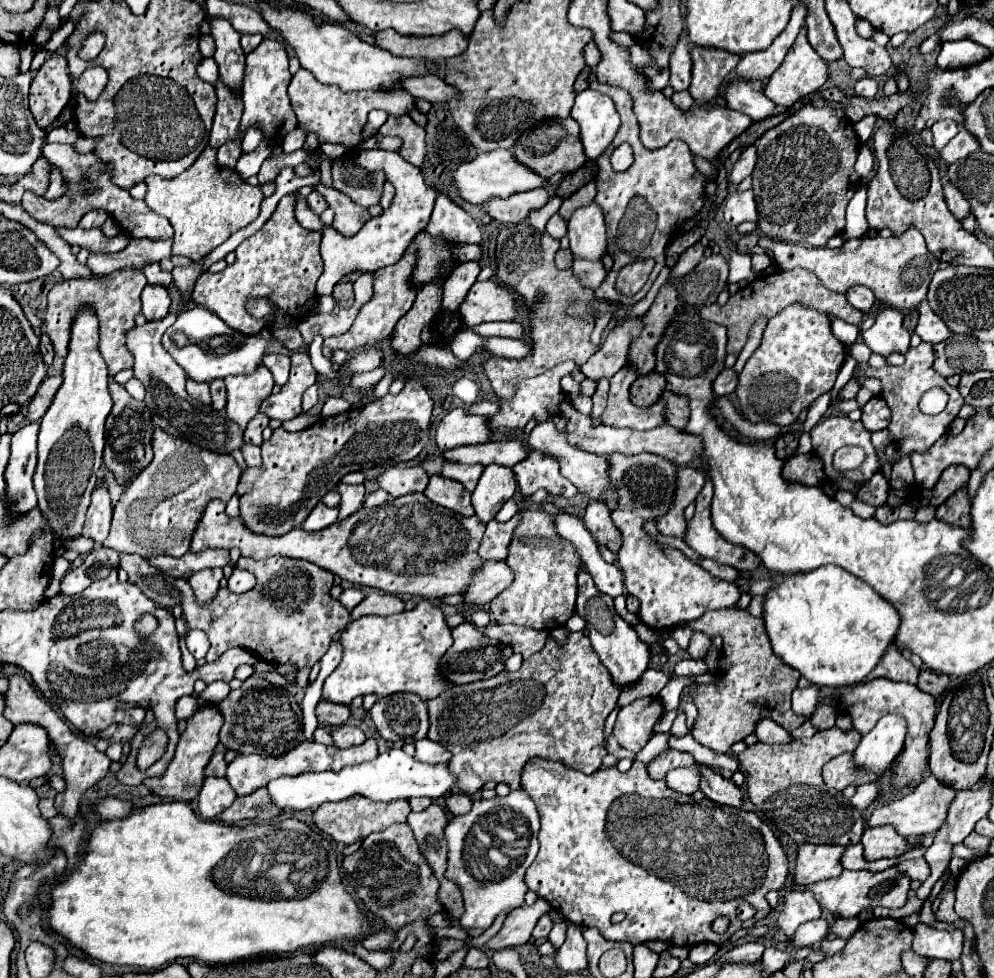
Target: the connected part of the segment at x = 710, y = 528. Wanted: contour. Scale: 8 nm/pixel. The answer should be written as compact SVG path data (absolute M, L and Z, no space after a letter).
M706 480L702 492L696 498L696 512L694 518L688 522L684 542L702 558L710 558L718 564L730 564L736 570L754 570L760 564L760 558L742 546L732 546L714 528L710 514L712 492L712 480Z

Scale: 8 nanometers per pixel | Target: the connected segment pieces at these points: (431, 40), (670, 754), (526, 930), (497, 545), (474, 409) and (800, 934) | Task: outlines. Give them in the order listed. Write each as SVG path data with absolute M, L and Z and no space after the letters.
M394 30L376 32L376 46L388 50L392 56L400 58L428 58L444 62L460 54L468 44L468 38L458 30L444 36L402 36Z
M670 748L654 758L654 762L647 765L647 770L651 778L659 780L666 777L670 768L690 767L692 764L694 764L692 754Z
M538 898L532 906L520 906L516 910L512 910L506 920L504 926L500 928L500 932L486 944L486 948L492 950L502 950L502 948L512 948L518 944L526 944L530 940L530 934L536 926L536 922L548 914L552 908L548 906L548 902L544 898Z
M516 512L508 522L490 520L486 528L484 542L480 544L480 558L482 560L504 560L508 556L508 546L512 542L516 526L522 522L522 512Z
M482 400L474 406L468 408L470 414L484 414L484 416L492 416L492 414L498 414L500 412L500 404L498 402L488 402L488 400Z
M818 918L800 926L800 930L796 930L792 938L792 944L798 948L814 946L814 944L820 944L828 936L828 932L830 932L830 924L824 918Z

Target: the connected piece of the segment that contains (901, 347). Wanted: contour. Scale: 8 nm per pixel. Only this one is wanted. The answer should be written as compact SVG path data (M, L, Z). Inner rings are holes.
M892 308L882 310L876 316L876 322L870 330L862 332L862 338L866 346L880 356L890 356L892 352L904 354L910 346L910 332L902 326L902 312L896 312Z

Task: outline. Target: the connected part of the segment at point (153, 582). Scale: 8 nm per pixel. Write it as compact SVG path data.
M122 554L120 558L120 568L124 568L128 572L128 580L132 584L136 584L150 600L156 602L156 606L160 608L168 608L172 610L176 604L184 608L184 620L188 624L190 630L198 628L202 632L206 632L208 640L210 640L210 650L206 654L206 662L214 662L218 656L222 656L228 648L244 648L250 650L252 654L256 654L260 660L270 662L270 664L292 664L298 670L302 668L312 668L330 648L330 642L338 636L338 632L342 632L348 622L350 622L350 612L330 596L332 590L332 572L308 562L308 560L296 560L296 558L286 558L286 556L272 556L266 560L254 560L254 558L240 558L236 562L236 568L248 570L256 576L256 586L244 594L234 594L228 588L220 588L216 592L216 596L206 602L206 604L198 604L194 590L188 586L188 580L182 578L172 578L168 574L164 574L162 570L154 568L148 564L146 558L138 556L138 554Z

